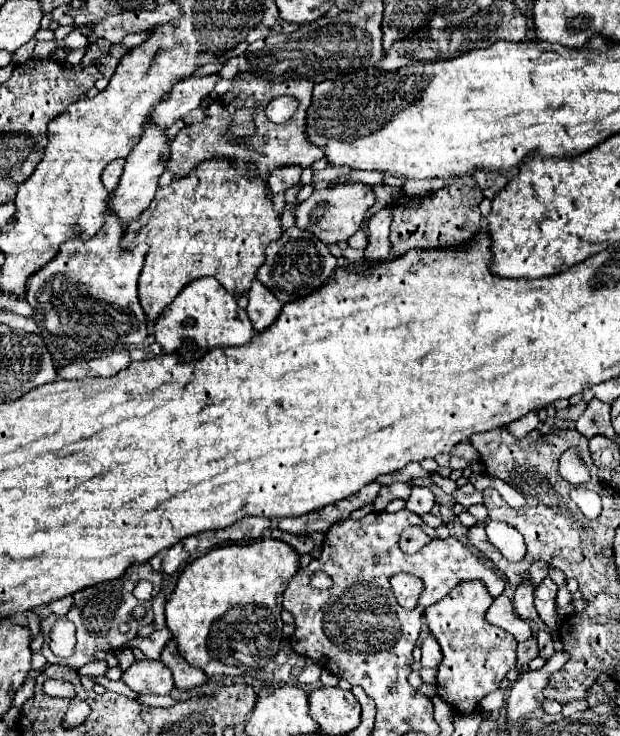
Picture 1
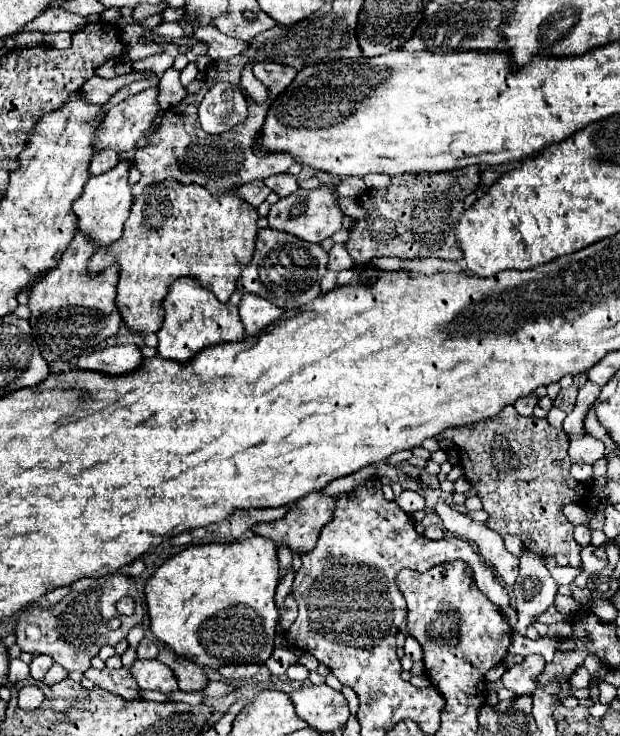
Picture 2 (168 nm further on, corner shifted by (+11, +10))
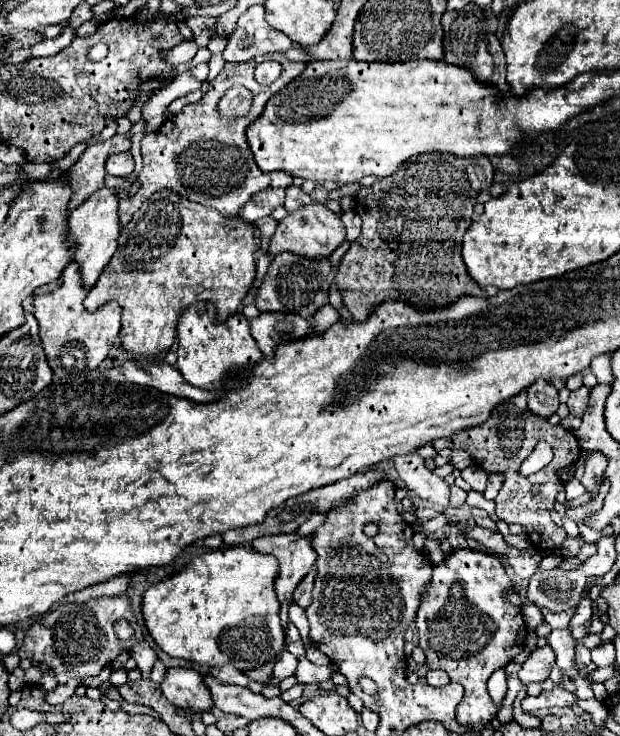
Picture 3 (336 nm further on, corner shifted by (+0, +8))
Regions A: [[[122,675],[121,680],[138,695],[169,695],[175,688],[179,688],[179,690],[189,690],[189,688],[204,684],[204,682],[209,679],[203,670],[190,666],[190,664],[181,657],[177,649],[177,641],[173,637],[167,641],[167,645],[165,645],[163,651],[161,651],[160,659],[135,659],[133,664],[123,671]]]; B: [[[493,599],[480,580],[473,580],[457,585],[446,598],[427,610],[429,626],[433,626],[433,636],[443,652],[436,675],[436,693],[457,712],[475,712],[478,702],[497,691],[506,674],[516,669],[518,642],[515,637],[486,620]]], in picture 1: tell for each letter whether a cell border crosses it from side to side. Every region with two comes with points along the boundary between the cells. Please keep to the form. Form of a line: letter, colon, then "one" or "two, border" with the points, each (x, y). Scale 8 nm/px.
A: two, border (160, 658), (160, 661), (171, 673), (175, 687)
B: one

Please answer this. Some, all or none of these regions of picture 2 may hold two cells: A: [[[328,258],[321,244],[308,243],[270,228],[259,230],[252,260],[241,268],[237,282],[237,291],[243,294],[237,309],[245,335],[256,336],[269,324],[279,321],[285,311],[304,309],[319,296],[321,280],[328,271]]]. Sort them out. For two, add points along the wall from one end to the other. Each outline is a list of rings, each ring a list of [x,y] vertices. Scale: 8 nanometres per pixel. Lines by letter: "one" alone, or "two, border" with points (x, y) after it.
A: two, border (243, 295), (247, 292), (259, 295), (284, 311)

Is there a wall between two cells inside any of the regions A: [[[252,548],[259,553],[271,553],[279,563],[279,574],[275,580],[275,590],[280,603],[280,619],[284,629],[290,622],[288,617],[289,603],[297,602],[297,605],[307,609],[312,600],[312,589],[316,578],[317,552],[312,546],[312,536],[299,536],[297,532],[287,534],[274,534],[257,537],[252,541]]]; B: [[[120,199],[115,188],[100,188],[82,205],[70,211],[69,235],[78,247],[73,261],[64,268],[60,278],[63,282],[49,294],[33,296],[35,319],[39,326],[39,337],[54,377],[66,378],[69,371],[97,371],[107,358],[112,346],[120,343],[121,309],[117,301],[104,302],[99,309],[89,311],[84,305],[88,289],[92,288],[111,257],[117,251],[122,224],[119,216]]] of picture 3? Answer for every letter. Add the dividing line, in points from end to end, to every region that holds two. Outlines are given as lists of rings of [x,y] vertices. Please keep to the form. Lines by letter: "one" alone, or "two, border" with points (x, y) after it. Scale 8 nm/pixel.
A: two, border (315, 567), (294, 588), (291, 595), (292, 600)
B: two, border (73, 261), (78, 265), (82, 282), (88, 288)

